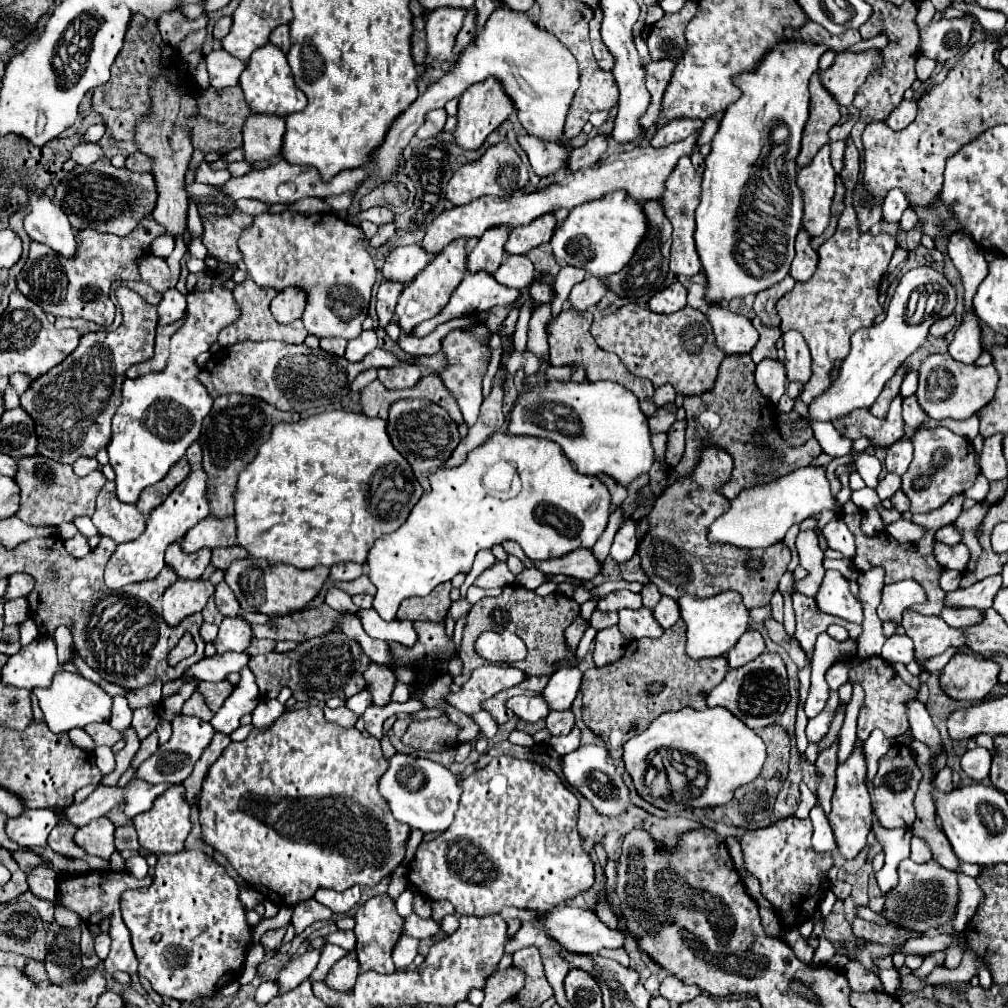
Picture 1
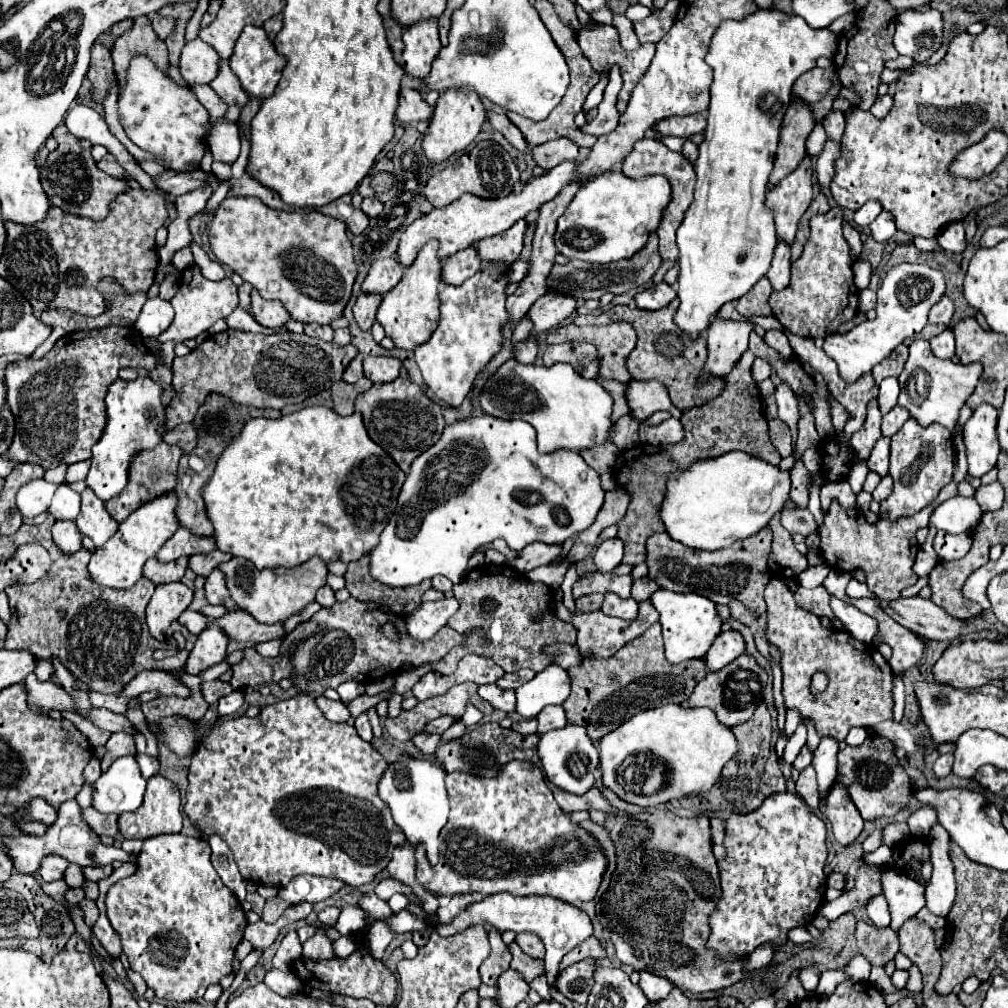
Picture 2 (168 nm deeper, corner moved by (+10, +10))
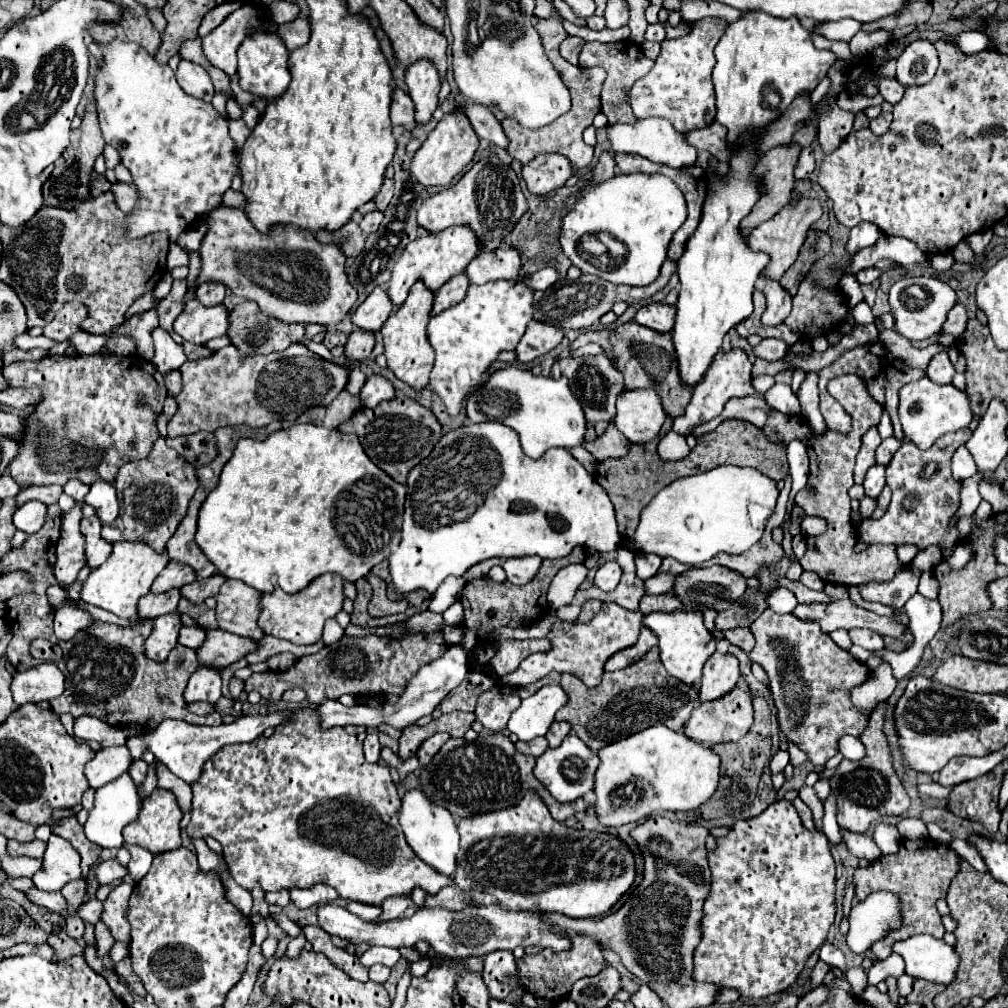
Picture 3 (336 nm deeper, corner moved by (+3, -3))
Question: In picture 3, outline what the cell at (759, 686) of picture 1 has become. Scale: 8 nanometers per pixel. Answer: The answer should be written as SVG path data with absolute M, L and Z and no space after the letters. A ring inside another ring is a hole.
M734 688L726 696L722 696L720 700L698 704L698 708L694 708L690 720L684 724L682 732L690 740L706 744L706 746L714 746L718 742L736 742L736 740L740 740L752 726L752 700L750 700L750 696L752 694L748 690Z

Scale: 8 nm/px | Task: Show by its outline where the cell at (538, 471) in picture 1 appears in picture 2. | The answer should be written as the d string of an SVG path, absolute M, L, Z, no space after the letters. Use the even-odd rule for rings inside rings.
M491 415L471 417L449 425L441 439L423 451L411 465L407 481L399 495L397 519L383 529L381 543L369 553L369 573L373 579L389 587L411 587L423 579L445 575L453 583L463 581L469 557L483 545L505 539L513 551L541 541L563 543L567 537L585 531L603 505L603 489L599 475L577 451L539 453L535 445L535 429L523 421L497 419Z

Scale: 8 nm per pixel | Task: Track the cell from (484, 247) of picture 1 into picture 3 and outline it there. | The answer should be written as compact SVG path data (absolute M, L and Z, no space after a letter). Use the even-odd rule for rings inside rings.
M458 274L458 276L450 278L442 288L436 290L430 316L436 316L436 314L440 314L442 310L446 310L446 308L458 304L458 302L464 298L466 288L468 288L468 278L466 278L464 274Z

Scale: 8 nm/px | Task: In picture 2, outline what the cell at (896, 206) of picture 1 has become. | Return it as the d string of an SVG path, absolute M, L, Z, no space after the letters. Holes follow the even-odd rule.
M867 201L859 211L855 211L855 217L853 217L853 223L857 227L867 227L875 221L875 217L883 211L881 203L879 201Z

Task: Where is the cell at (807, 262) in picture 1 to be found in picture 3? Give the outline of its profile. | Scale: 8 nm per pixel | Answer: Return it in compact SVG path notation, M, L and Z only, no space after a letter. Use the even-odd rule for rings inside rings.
M766 280L764 294L766 294L768 308L762 314L762 324L766 324L766 326L782 324L786 320L786 316L790 314L790 308L792 308L790 294L774 280Z

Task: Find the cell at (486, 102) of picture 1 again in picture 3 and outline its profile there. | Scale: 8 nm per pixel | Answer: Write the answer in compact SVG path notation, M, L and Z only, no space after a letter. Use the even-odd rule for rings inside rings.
M458 110L448 112L428 134L422 148L418 148L418 152L414 154L410 164L410 176L424 186L448 186L452 178L472 162L476 148L478 148L478 136L472 130L468 118Z

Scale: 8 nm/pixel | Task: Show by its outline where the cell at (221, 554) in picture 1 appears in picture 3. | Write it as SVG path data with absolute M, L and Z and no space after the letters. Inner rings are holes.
M214 574L214 576L206 578L206 580L186 584L186 586L180 588L182 598L186 598L186 600L192 602L192 604L202 604L208 596L216 596L216 594L218 594L218 590L220 590L220 586L224 584L224 580L226 580L224 576Z

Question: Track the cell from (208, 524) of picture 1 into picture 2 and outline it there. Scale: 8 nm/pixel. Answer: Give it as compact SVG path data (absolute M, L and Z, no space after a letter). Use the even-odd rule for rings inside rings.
M179 527L177 533L167 539L167 543L161 547L157 559L159 561L175 561L183 555L195 555L195 553L209 553L215 549L215 539L213 535L209 535L207 539L199 539L197 535L191 535L191 531L187 531L187 527Z

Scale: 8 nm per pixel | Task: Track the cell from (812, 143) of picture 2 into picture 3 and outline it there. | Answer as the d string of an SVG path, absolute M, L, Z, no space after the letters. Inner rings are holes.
M810 146L808 148L802 148L800 158L798 158L798 164L796 164L796 170L794 170L796 180L806 180L814 168L816 168L816 164L814 164L812 148Z

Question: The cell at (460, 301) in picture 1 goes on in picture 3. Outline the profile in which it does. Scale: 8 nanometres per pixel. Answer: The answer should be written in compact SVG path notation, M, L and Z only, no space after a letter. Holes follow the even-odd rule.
M542 268L526 278L532 290L546 290L558 280L558 272L554 268Z

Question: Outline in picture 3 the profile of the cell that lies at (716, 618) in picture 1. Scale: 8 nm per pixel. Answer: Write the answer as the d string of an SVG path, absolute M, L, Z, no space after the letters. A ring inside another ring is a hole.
M654 612L646 614L642 620L642 626L652 630L658 636L658 648L660 648L660 660L670 676L684 684L698 684L702 678L702 666L704 662L714 654L716 650L716 638L706 630L702 622L702 612Z

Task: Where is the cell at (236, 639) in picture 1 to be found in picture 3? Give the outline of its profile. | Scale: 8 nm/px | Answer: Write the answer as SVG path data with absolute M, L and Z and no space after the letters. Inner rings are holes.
M200 666L192 674L192 678L188 680L188 686L184 690L184 700L186 700L186 704L190 704L190 702L202 702L202 700L216 704L218 698L222 696L220 686L222 686L220 672L214 670L214 668Z

